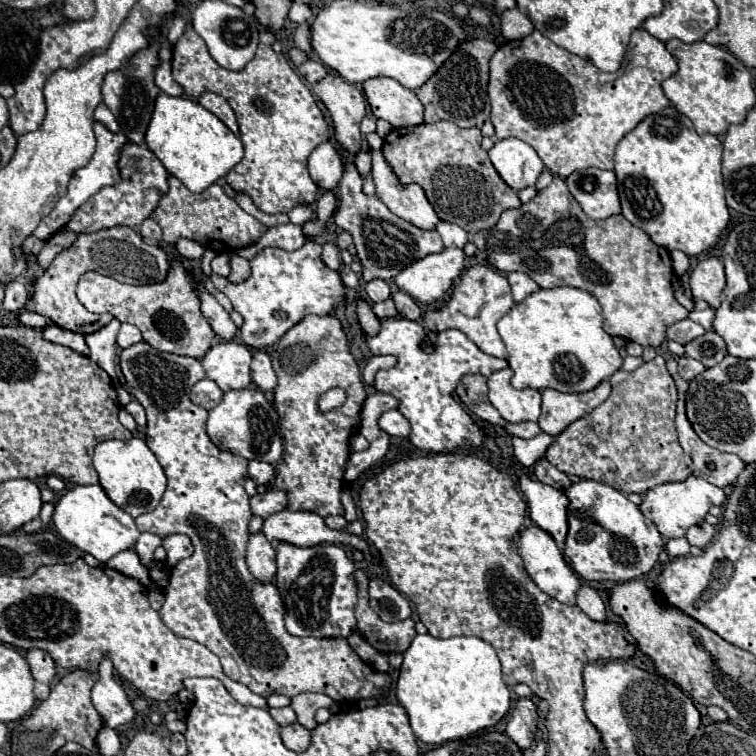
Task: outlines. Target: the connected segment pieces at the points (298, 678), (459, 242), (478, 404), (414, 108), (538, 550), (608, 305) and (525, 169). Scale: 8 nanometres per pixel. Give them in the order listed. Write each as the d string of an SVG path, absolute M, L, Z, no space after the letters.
M141 341L121 351L121 371L127 379L129 393L145 407L147 411L147 433L145 441L155 453L157 461L161 463L165 475L167 475L167 491L157 505L155 511L149 511L145 515L139 515L135 519L139 531L149 531L155 535L163 533L185 533L191 537L195 545L195 553L183 561L179 561L171 569L165 603L159 609L161 619L165 625L181 635L195 639L209 647L223 665L223 671L233 681L245 683L253 693L269 697L271 693L281 693L287 697L315 691L325 693L337 703L353 701L353 699L385 699L389 695L391 677L389 673L381 673L373 669L369 663L365 663L347 643L343 637L333 639L313 639L313 637L295 637L285 631L283 623L283 603L277 587L271 583L259 583L245 565L245 547L249 539L249 495L243 489L243 481L247 477L247 459L241 459L239 455L233 455L231 451L225 451L217 447L207 431L207 409L191 403L189 389L205 379L205 371L199 363L199 359L193 357L181 357L173 353L163 353L153 349L149 343Z
M439 221L439 225L435 227L445 243L445 247L459 247L463 249L465 243L467 243L467 231L457 227L455 223L445 223L445 221Z
M465 375L461 383L457 385L457 395L461 403L483 421L489 421L493 425L507 425L505 419L501 419L501 413L489 403L487 399L487 379L483 375Z
M375 77L363 83L363 91L373 115L389 121L393 127L423 123L423 103L399 81L389 77Z
M537 525L527 527L519 537L519 555L523 557L529 577L537 583L537 587L541 591L545 591L549 597L553 597L561 603L575 605L575 595L577 595L577 589L581 587L581 581L575 575L575 571L567 565L563 551L557 547L555 539L547 531L541 531L541 527L537 527Z
M559 175L529 203L503 211L495 229L501 233L485 229L473 235L479 261L483 259L503 273L527 273L545 289L569 285L595 295L603 307L603 329L609 335L657 349L665 341L667 325L689 315L673 295L669 251L657 247L645 231L633 227L623 215L613 215L605 221L589 219Z
M515 137L497 141L489 149L489 159L513 191L535 185L537 177L545 169L537 151L529 143Z

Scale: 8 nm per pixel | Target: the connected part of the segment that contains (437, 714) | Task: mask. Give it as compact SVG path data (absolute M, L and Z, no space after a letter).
M417 635L403 655L403 665L397 679L397 699L405 707L415 737L427 745L441 745L467 737L479 729L491 727L505 717L511 707L509 687L503 683L501 665L495 649L479 637L449 637L437 639L433 635Z

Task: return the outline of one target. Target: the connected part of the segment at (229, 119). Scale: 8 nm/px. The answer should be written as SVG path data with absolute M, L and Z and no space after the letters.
M203 93L203 95L199 97L199 103L201 103L207 111L215 113L235 135L239 135L239 127L237 127L235 113L233 113L233 109L231 109L231 105L229 105L229 101L227 101L225 97L221 97L221 95L217 95L217 93Z

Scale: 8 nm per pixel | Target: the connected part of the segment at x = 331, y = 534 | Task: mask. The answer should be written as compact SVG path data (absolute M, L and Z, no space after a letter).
M279 511L263 521L263 535L271 543L289 543L295 547L313 547L321 543L351 545L363 553L371 553L369 543L363 537L347 531L329 529L323 517L305 511Z

